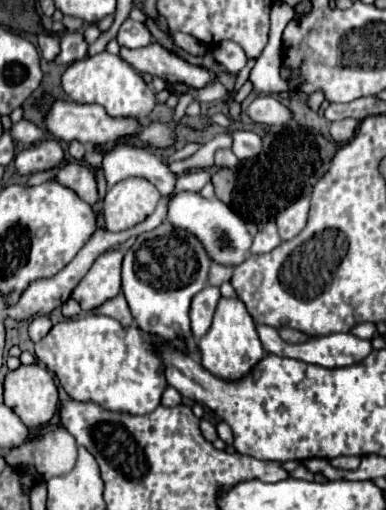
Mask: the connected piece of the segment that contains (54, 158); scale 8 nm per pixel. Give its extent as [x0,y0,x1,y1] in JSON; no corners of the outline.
[16,139,64,175]

